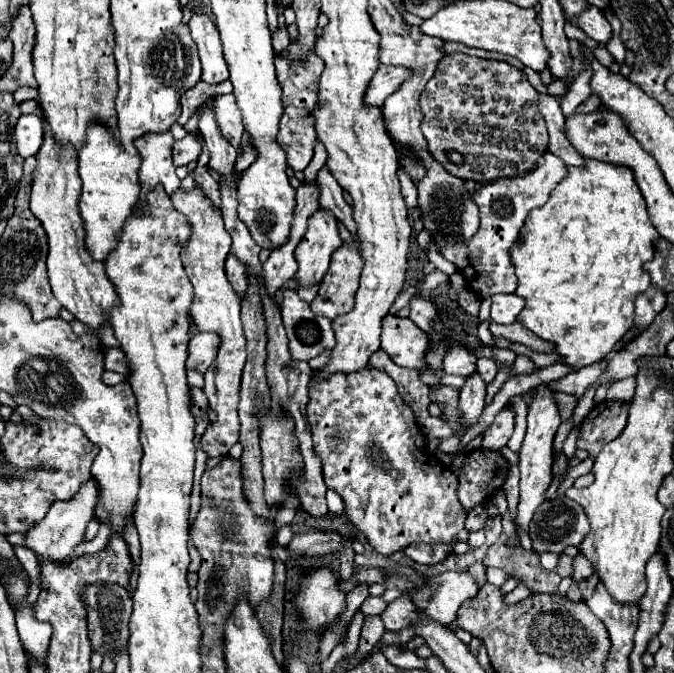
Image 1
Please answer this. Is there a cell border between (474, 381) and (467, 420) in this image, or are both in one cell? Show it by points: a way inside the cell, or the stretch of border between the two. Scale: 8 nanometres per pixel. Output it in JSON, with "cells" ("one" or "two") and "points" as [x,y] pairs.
{"cells":"one","points":[[476,405]]}

